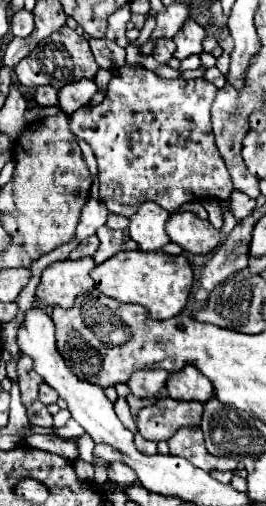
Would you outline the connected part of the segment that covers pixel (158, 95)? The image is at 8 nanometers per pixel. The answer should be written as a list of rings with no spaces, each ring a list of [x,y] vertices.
[[[123,66],[117,70],[117,74],[111,78],[109,82],[109,88],[107,88],[107,96],[101,104],[89,108],[79,108],[77,112],[71,114],[71,132],[77,136],[77,138],[83,138],[89,142],[89,146],[93,148],[93,154],[97,158],[97,164],[99,164],[99,194],[101,194],[101,200],[103,204],[107,206],[109,212],[115,212],[115,214],[123,214],[123,216],[133,216],[137,212],[137,208],[145,202],[155,202],[159,204],[161,208],[165,208],[167,212],[175,212],[181,204],[185,202],[201,202],[205,198],[217,198],[217,200],[225,200],[231,190],[233,190],[233,184],[231,184],[231,176],[225,168],[225,162],[219,154],[219,148],[215,144],[215,138],[213,138],[213,130],[211,130],[211,104],[217,96],[217,86],[213,86],[211,82],[203,80],[203,78],[197,78],[197,80],[163,80],[159,78],[157,74],[141,68],[141,66]]]

